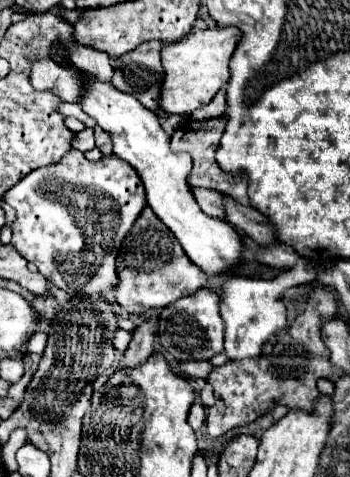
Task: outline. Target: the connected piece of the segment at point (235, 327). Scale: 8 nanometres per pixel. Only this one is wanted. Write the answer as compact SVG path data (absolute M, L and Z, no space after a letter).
M300 259L296 267L282 271L278 277L264 281L264 279L248 279L248 277L234 277L222 285L222 301L220 301L220 315L226 321L224 327L224 353L230 359L246 359L262 355L264 343L286 329L288 315L282 303L282 291L304 283L304 279L314 281L316 269L308 259Z

